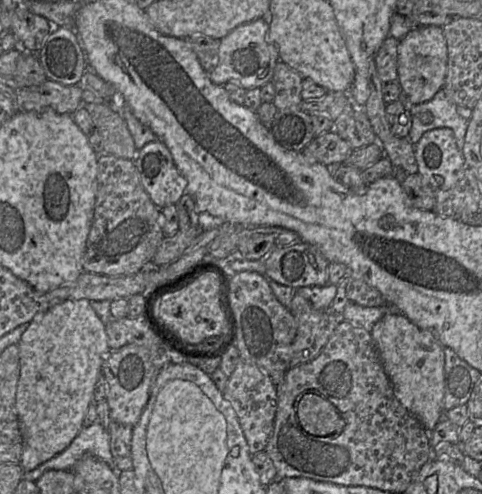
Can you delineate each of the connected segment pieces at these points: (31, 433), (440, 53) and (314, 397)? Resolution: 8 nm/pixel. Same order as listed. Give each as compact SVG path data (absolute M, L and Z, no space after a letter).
M68 299L52 306L27 325L17 344L20 373L15 407L23 438L20 465L24 471L31 471L62 452L84 427L83 420L93 403L94 388L109 357L110 347L106 325L87 299Z
M418 26L411 30L398 45L398 78L402 99L411 105L430 101L444 88L448 63L448 50L443 27Z
M306 393L297 407L297 419L313 436L329 436L337 431L340 414L335 406L319 394Z

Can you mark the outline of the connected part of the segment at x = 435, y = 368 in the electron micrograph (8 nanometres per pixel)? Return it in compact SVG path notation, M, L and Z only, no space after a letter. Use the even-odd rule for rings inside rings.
M404 314L385 315L373 326L370 334L395 397L431 432L443 417L444 346L430 331L420 329Z

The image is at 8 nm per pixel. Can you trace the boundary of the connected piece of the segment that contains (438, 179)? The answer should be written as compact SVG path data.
M436 128L422 135L415 146L415 161L418 173L433 190L448 190L463 177L466 163L458 149L454 131L450 128Z

